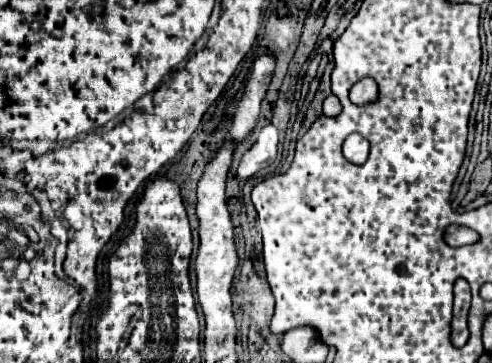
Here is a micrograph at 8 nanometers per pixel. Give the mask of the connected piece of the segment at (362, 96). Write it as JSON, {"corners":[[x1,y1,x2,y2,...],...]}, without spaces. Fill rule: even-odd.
{"corners":[[369,76,361,78,359,82,355,82,351,86,351,90,349,90,349,100,353,104,357,104,357,106,363,106,363,104,367,104,367,102,371,102,375,98,377,98,377,84]]}

